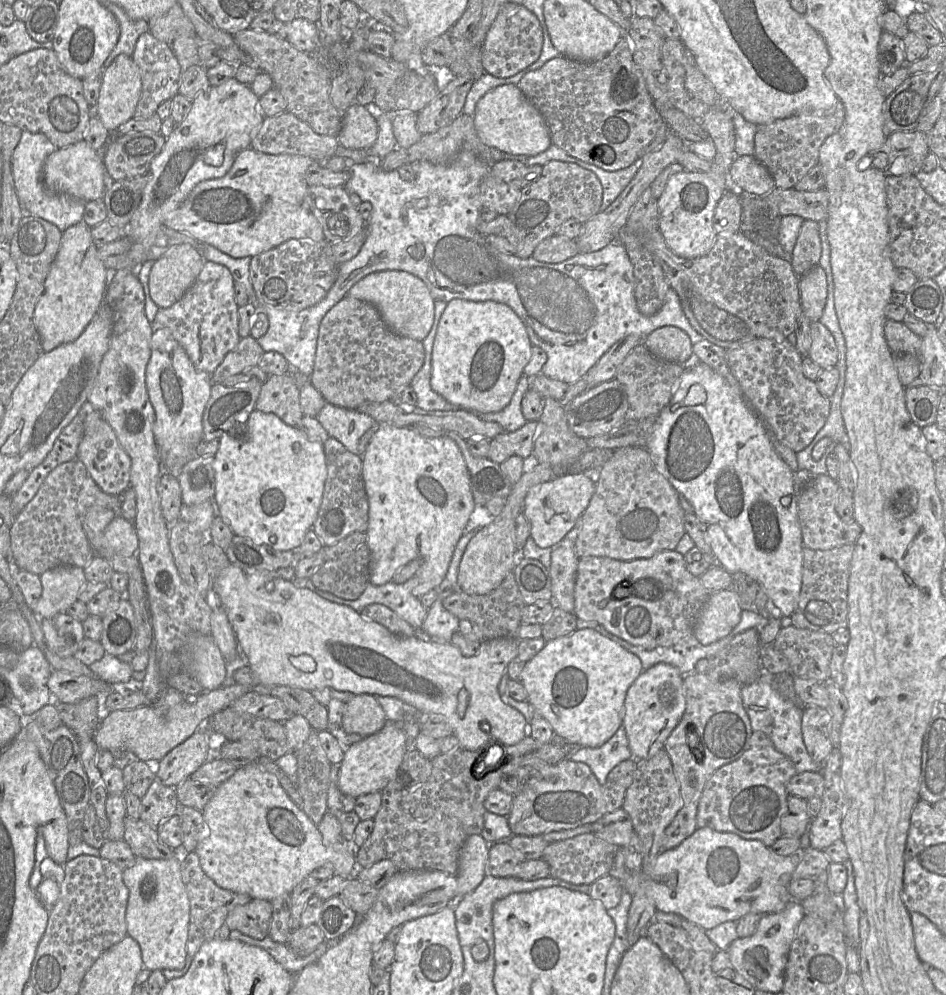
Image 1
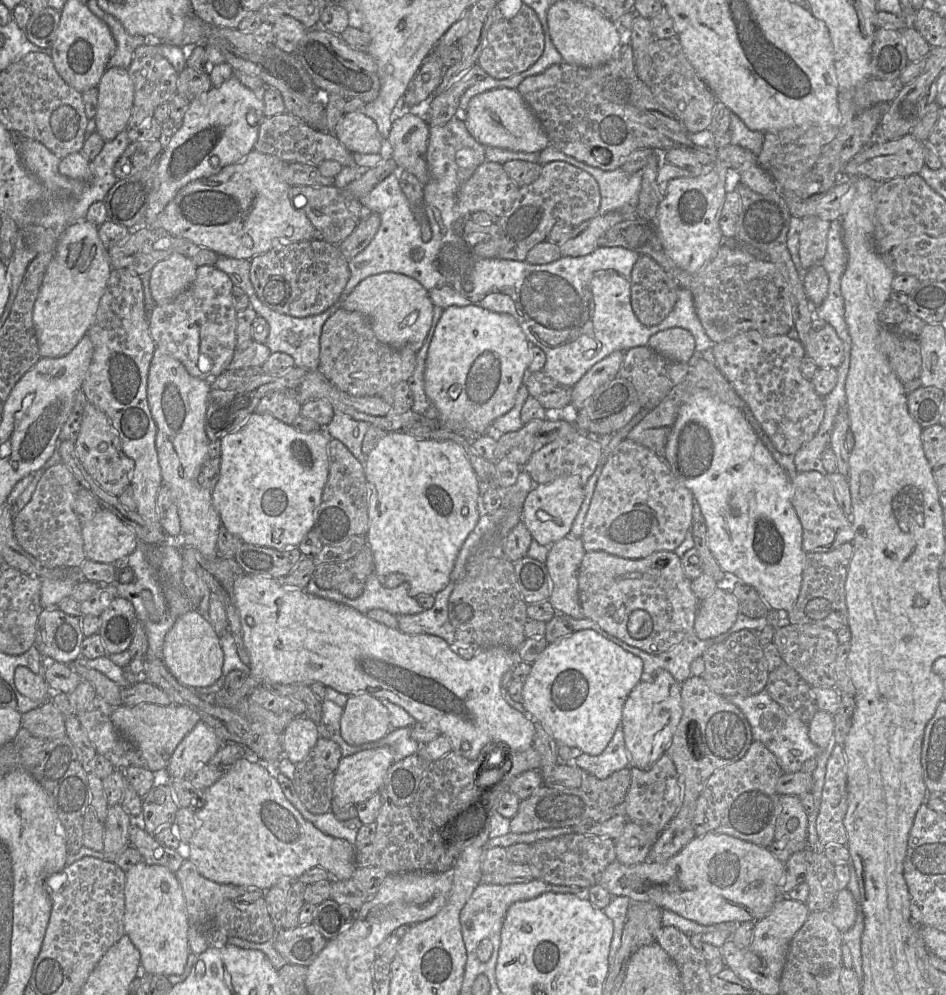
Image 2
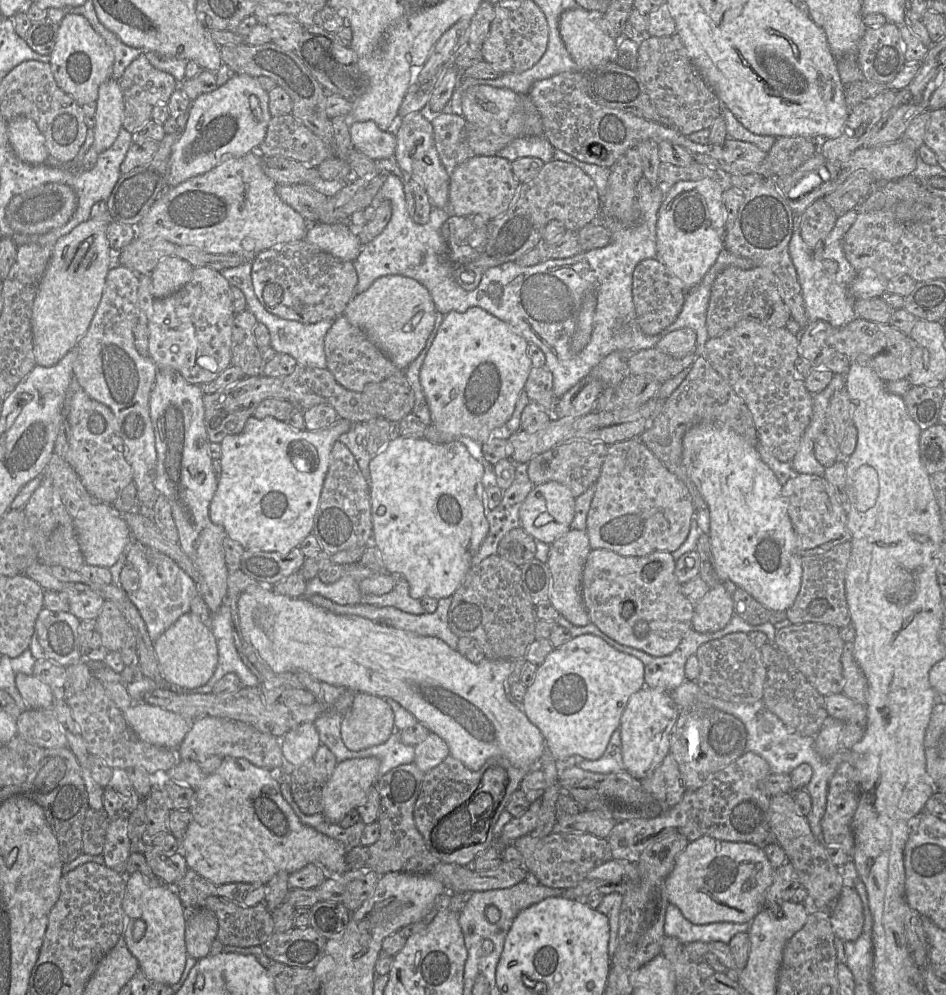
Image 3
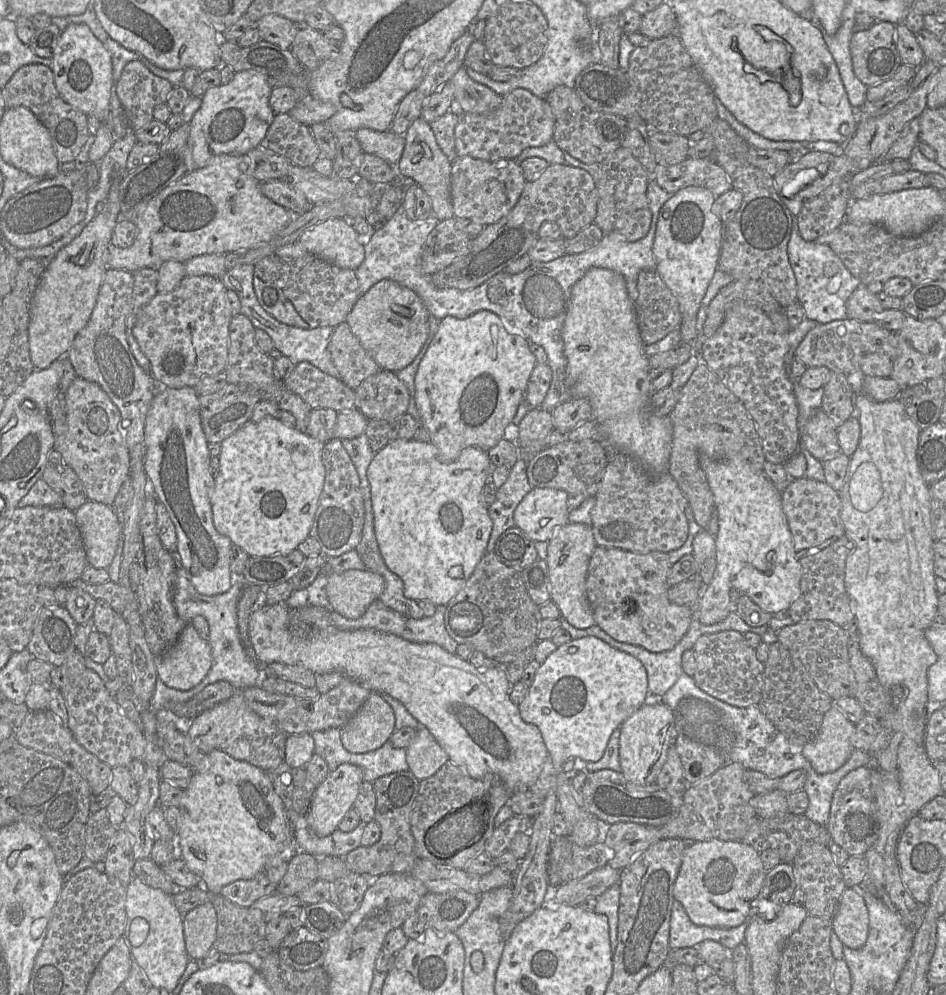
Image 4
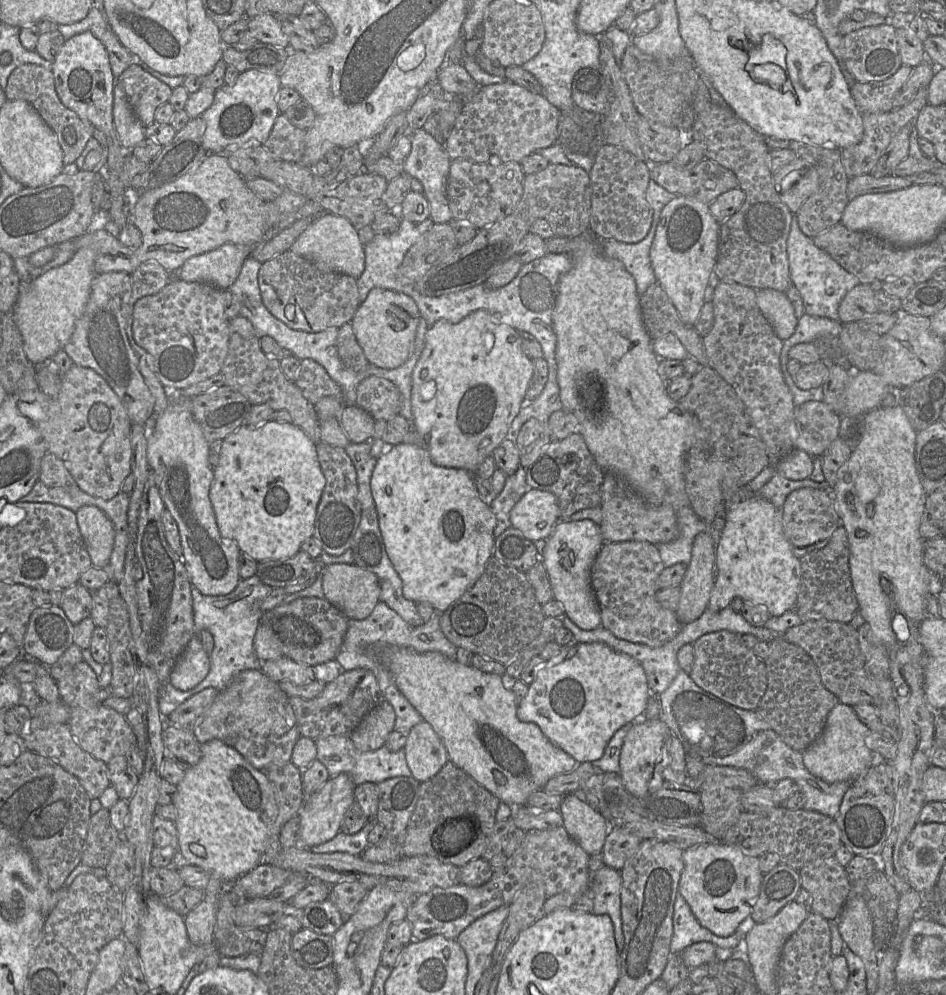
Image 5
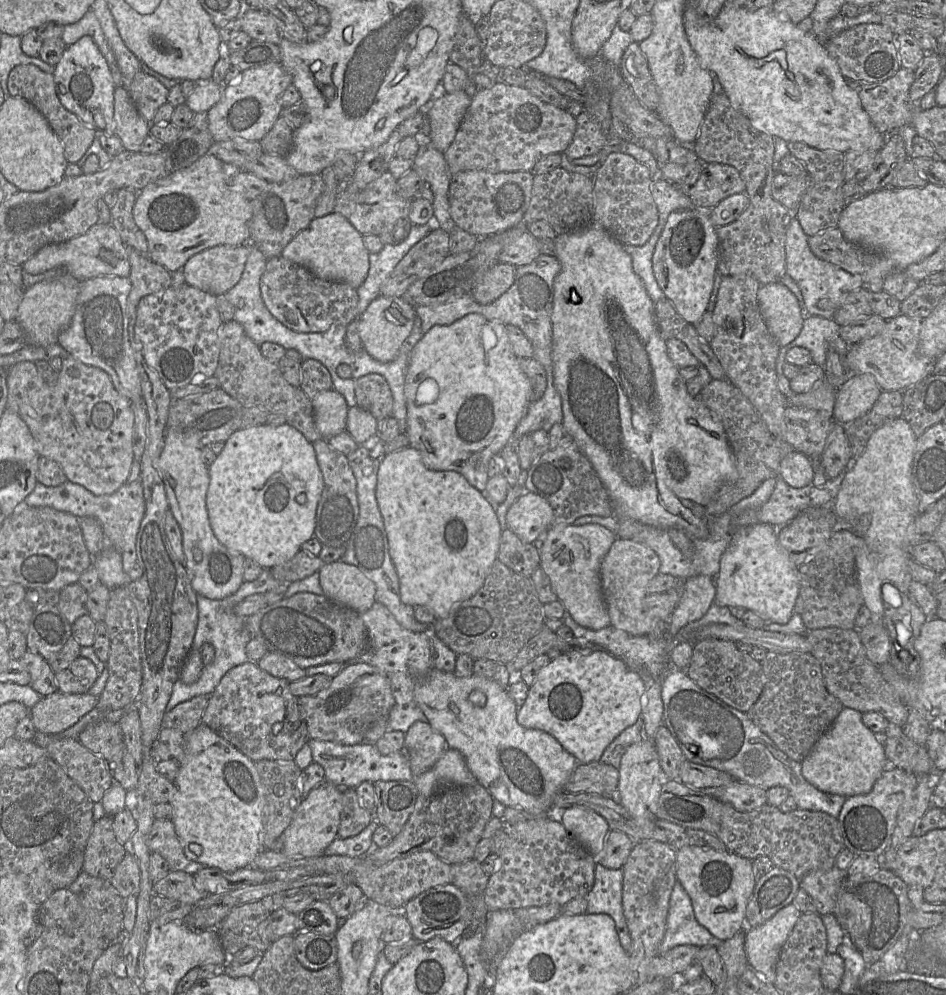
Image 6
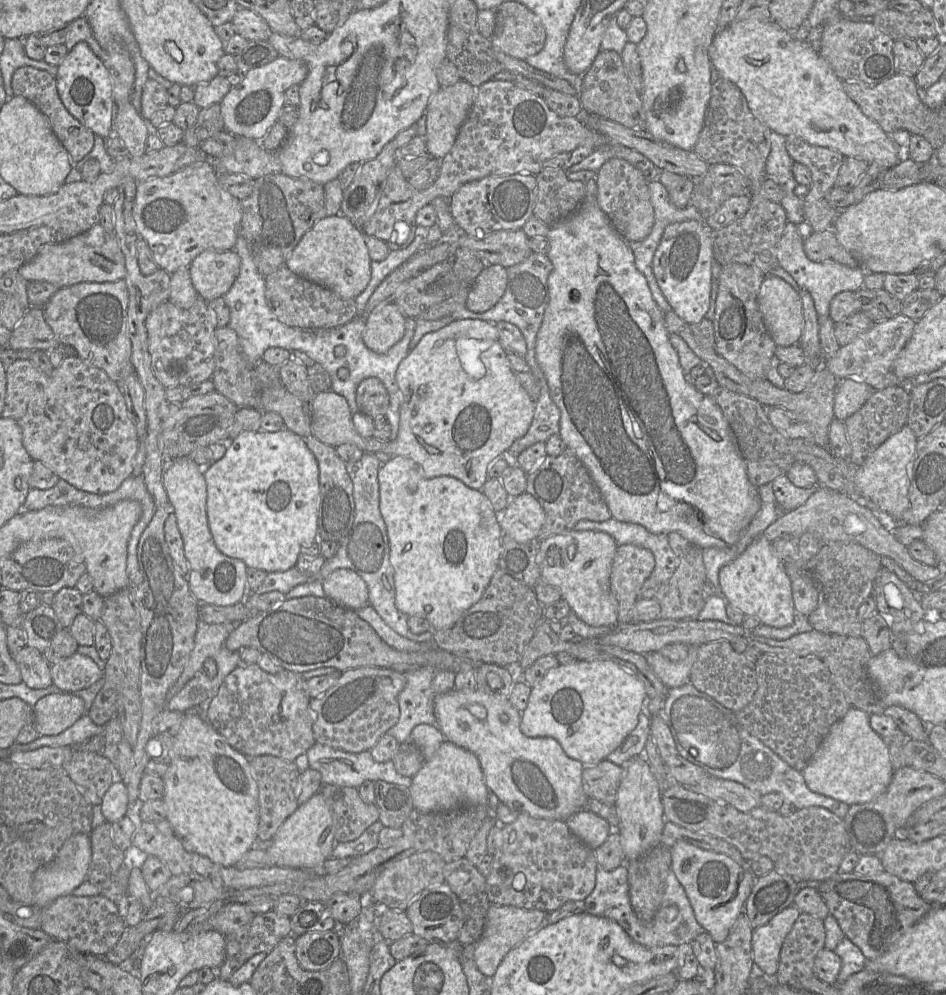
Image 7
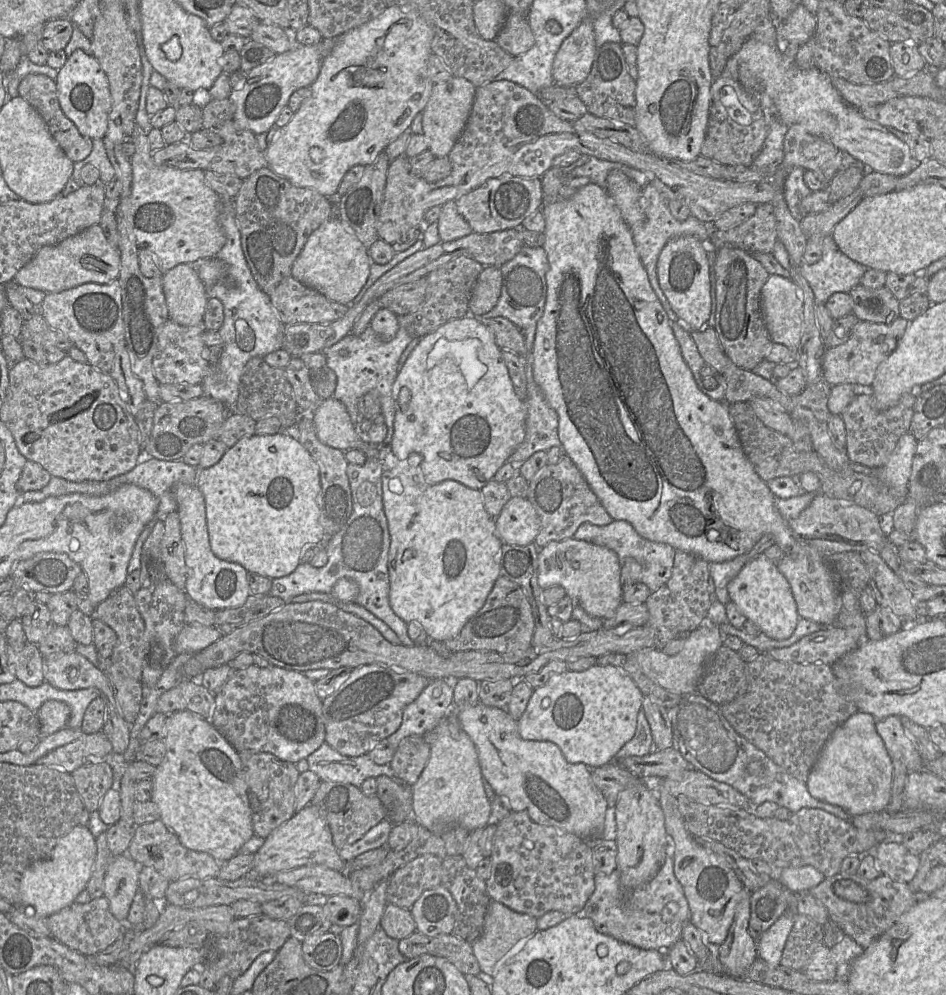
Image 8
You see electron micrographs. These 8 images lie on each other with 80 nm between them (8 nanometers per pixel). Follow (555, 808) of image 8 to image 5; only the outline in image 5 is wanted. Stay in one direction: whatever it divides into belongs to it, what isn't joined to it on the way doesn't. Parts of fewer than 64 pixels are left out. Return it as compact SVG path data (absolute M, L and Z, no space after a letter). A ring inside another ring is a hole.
M391 647L385 651L385 656L397 688L439 735L449 761L500 801L513 807L526 805L529 796L537 790L543 790L552 777L571 772L579 764L550 741L536 723L522 722L517 718L518 705L511 691L511 682L510 688L506 688L502 676L482 672L472 665L462 665L436 651L418 653L407 647ZM478 687L482 689L481 695L477 695Z

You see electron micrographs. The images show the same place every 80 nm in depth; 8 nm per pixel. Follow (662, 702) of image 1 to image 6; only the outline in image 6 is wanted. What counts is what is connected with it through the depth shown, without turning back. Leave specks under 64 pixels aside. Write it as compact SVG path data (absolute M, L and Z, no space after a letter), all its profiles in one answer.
M653 740L634 743L625 751L619 767L618 801L635 818L656 820L657 804L664 784L660 758Z

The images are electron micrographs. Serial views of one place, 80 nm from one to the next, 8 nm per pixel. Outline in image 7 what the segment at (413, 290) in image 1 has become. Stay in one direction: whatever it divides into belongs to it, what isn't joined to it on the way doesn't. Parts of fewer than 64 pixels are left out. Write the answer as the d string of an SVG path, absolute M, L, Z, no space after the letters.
M394 302L381 304L365 316L363 342L377 354L385 354L405 333L405 316Z

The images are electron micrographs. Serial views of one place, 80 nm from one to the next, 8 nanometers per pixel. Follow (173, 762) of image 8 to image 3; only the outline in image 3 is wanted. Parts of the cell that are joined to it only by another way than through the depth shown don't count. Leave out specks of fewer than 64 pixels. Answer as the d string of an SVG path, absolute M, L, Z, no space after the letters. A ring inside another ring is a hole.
M223 757L221 765L206 775L195 788L195 801L189 808L191 820L182 840L187 867L215 885L266 883L278 872L293 873L307 864L323 867L329 875L342 875L348 869L343 843L304 825L285 801L272 771L257 767L244 758ZM207 908L189 910L186 914L185 942L187 954L196 960L210 955L218 934L218 920Z

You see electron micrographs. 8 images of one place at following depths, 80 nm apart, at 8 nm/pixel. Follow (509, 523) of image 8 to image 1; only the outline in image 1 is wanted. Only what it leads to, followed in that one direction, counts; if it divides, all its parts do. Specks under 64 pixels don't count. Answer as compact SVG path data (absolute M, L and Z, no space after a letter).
M584 473L565 474L534 486L526 495L522 513L530 525L530 537L540 548L553 548L562 542L586 510L596 483Z

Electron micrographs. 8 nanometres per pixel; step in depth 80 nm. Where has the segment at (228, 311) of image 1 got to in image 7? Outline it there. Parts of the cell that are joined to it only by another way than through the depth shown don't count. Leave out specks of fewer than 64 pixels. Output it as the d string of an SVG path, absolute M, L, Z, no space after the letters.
M199 297L188 309L166 301L154 309L146 319L151 368L165 387L190 385L211 379L215 368L216 313L209 302Z

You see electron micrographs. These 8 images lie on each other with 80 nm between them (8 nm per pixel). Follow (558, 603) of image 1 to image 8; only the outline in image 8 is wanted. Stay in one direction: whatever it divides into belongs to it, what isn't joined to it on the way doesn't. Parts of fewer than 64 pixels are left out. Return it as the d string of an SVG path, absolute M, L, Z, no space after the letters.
M569 538L552 541L539 553L538 582L542 589L562 586L567 595L589 615L601 619L615 616L623 603L620 560L617 553L607 547Z

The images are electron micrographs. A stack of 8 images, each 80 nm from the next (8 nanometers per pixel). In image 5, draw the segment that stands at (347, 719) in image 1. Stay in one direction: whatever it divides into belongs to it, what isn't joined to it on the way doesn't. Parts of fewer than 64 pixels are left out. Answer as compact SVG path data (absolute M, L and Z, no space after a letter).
M382 699L350 733L349 737L361 752L374 751L382 747L388 735L394 730L395 712Z

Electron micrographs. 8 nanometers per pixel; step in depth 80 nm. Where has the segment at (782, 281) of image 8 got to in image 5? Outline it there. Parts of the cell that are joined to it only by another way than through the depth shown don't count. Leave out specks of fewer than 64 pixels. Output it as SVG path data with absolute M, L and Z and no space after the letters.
M759 289L755 290L755 296L761 313L775 334L782 341L791 337L798 324L798 319L787 295L773 289Z

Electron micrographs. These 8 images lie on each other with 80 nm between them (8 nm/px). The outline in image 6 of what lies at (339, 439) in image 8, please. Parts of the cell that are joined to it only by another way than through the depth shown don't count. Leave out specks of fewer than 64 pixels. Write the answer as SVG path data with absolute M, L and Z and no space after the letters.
M325 390L312 400L315 426L321 438L329 440L346 431L348 405L336 390Z

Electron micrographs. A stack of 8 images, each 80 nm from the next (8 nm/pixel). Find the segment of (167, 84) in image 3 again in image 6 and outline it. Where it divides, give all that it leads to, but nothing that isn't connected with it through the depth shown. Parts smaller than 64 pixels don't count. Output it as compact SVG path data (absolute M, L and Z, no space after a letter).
M138 71L128 93L140 115L152 122L158 108L167 102L169 89L155 77Z

